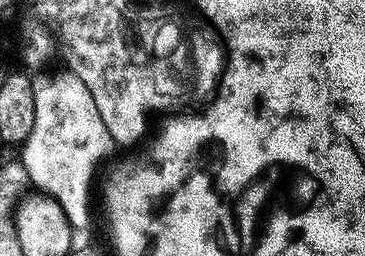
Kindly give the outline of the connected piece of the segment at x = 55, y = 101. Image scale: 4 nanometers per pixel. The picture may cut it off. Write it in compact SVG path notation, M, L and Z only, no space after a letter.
M65 72L62 79L38 77L34 84L34 131L24 140L22 160L29 182L35 188L37 185L43 196L52 197L73 230L80 231L92 221L92 180L96 168L114 144L93 96L72 72Z

